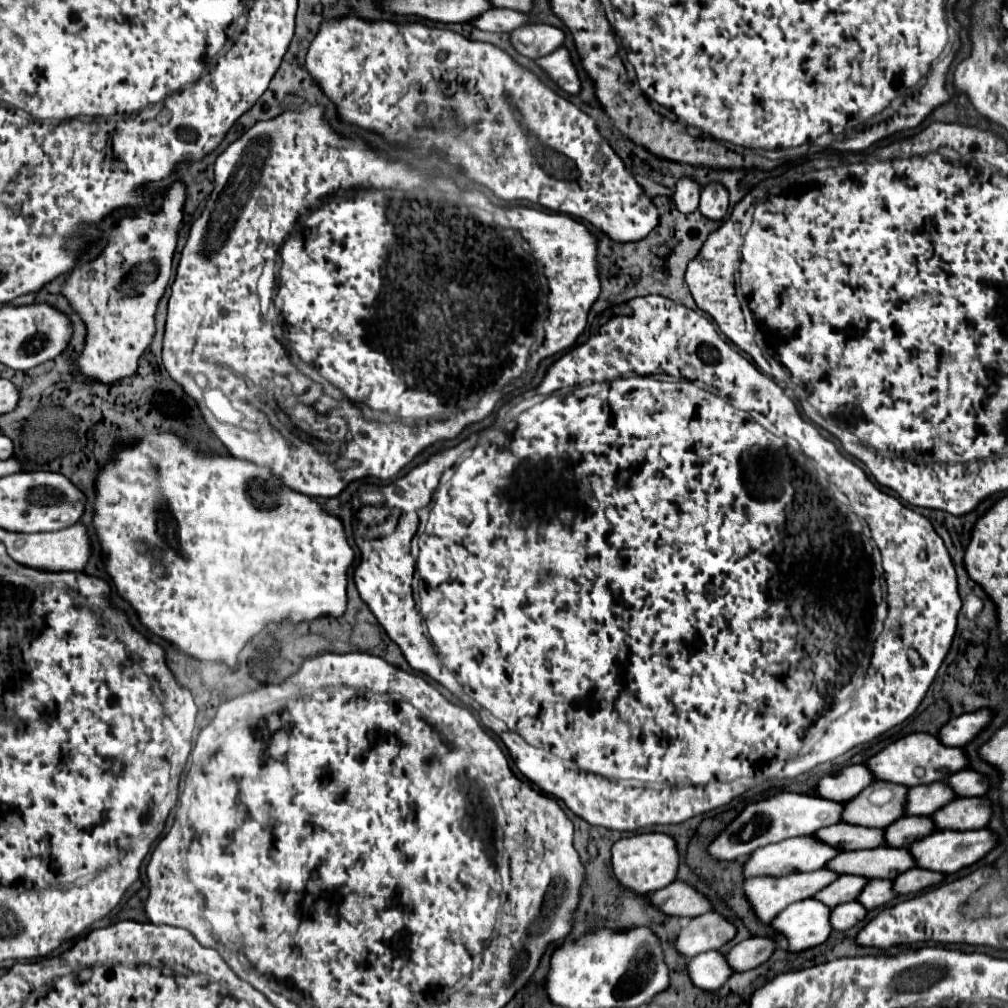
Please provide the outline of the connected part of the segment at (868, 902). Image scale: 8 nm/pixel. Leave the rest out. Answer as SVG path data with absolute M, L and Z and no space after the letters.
M868 881L866 887L862 889L862 893L858 893L856 901L862 903L866 909L874 909L880 905L886 905L888 901L892 901L896 897L896 893L892 891L892 881Z

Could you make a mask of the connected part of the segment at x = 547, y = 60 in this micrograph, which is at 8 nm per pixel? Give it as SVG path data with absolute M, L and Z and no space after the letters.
M558 47L554 53L536 59L536 65L548 75L552 83L556 83L562 91L574 95L580 91L580 79L576 75L576 67L572 65L570 53L564 47Z

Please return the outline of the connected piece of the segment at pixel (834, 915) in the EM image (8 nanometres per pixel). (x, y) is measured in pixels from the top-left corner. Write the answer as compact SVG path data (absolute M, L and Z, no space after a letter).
M856 901L842 903L830 911L830 925L834 931L846 931L854 927L860 919L864 919L864 915L866 915L866 909Z

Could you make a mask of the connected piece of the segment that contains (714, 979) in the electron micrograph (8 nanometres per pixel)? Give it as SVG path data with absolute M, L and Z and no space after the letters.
M706 951L688 961L686 973L698 989L712 991L712 989L722 987L728 981L728 977L732 975L732 969L728 967L722 953Z

